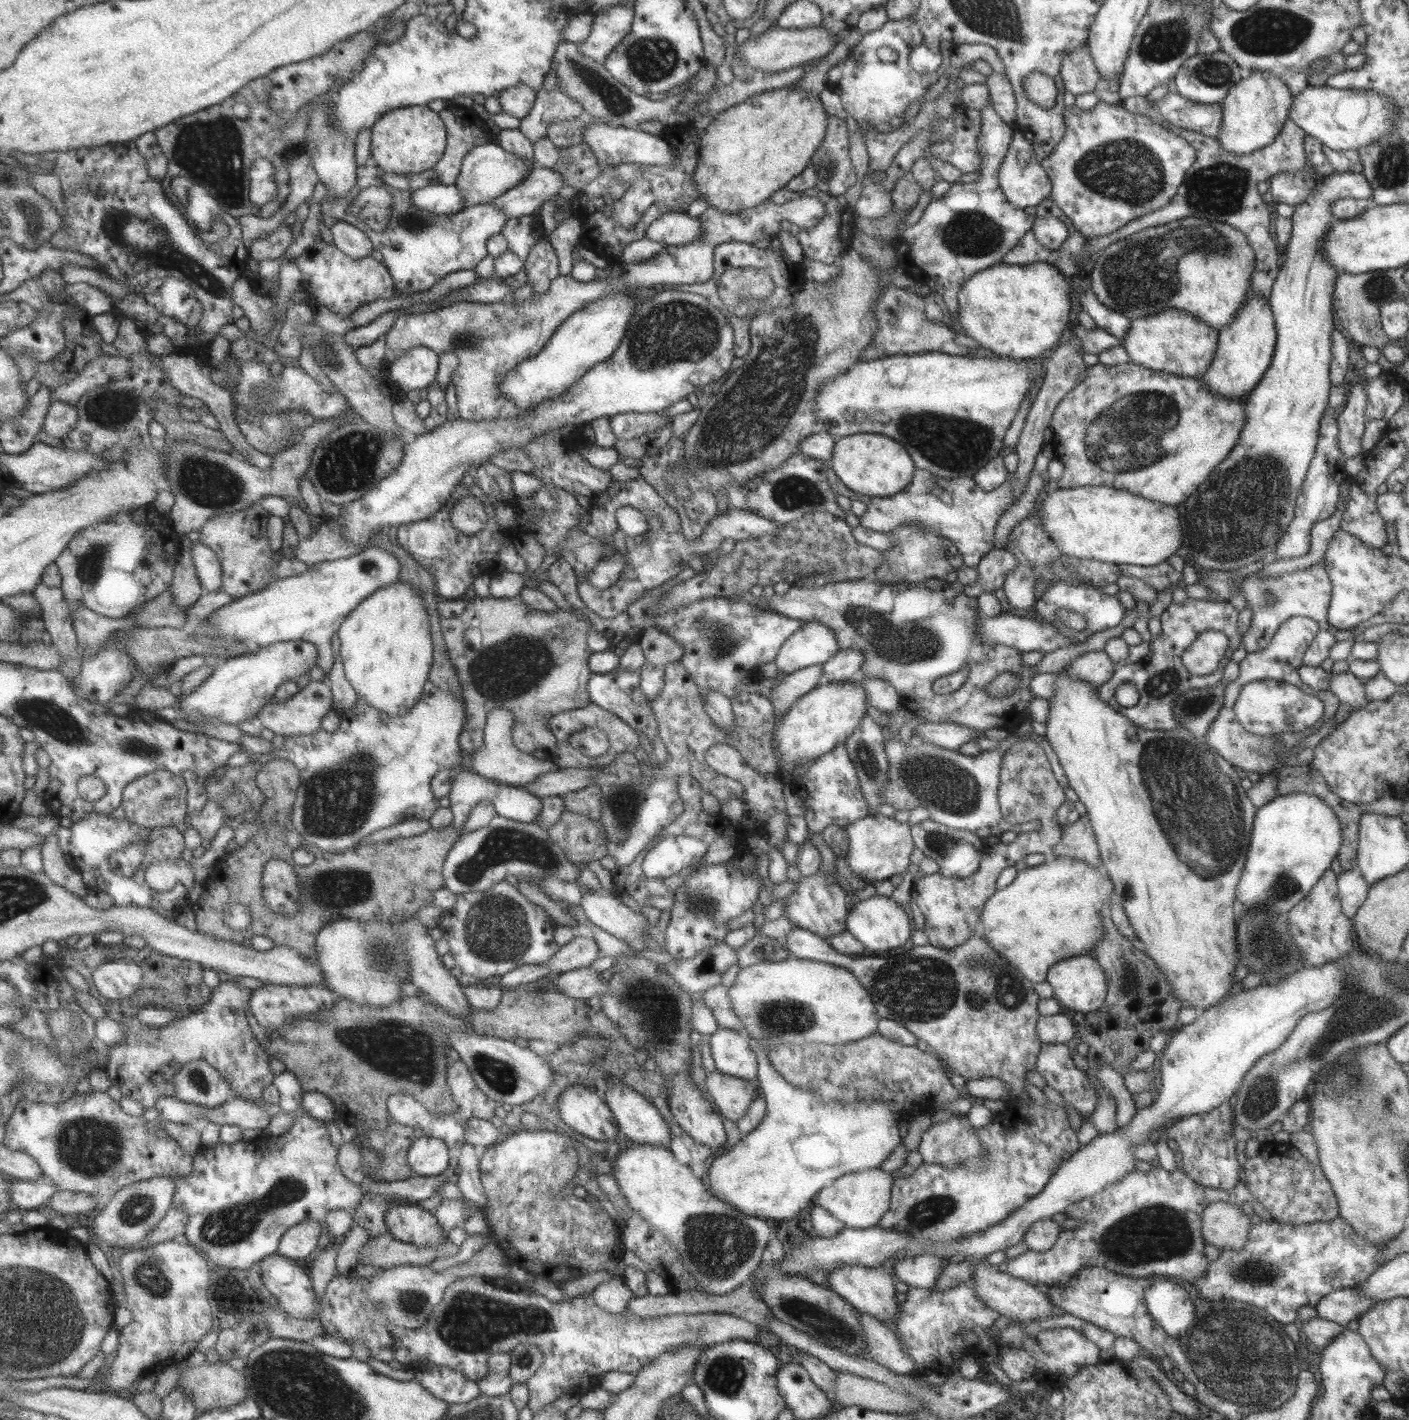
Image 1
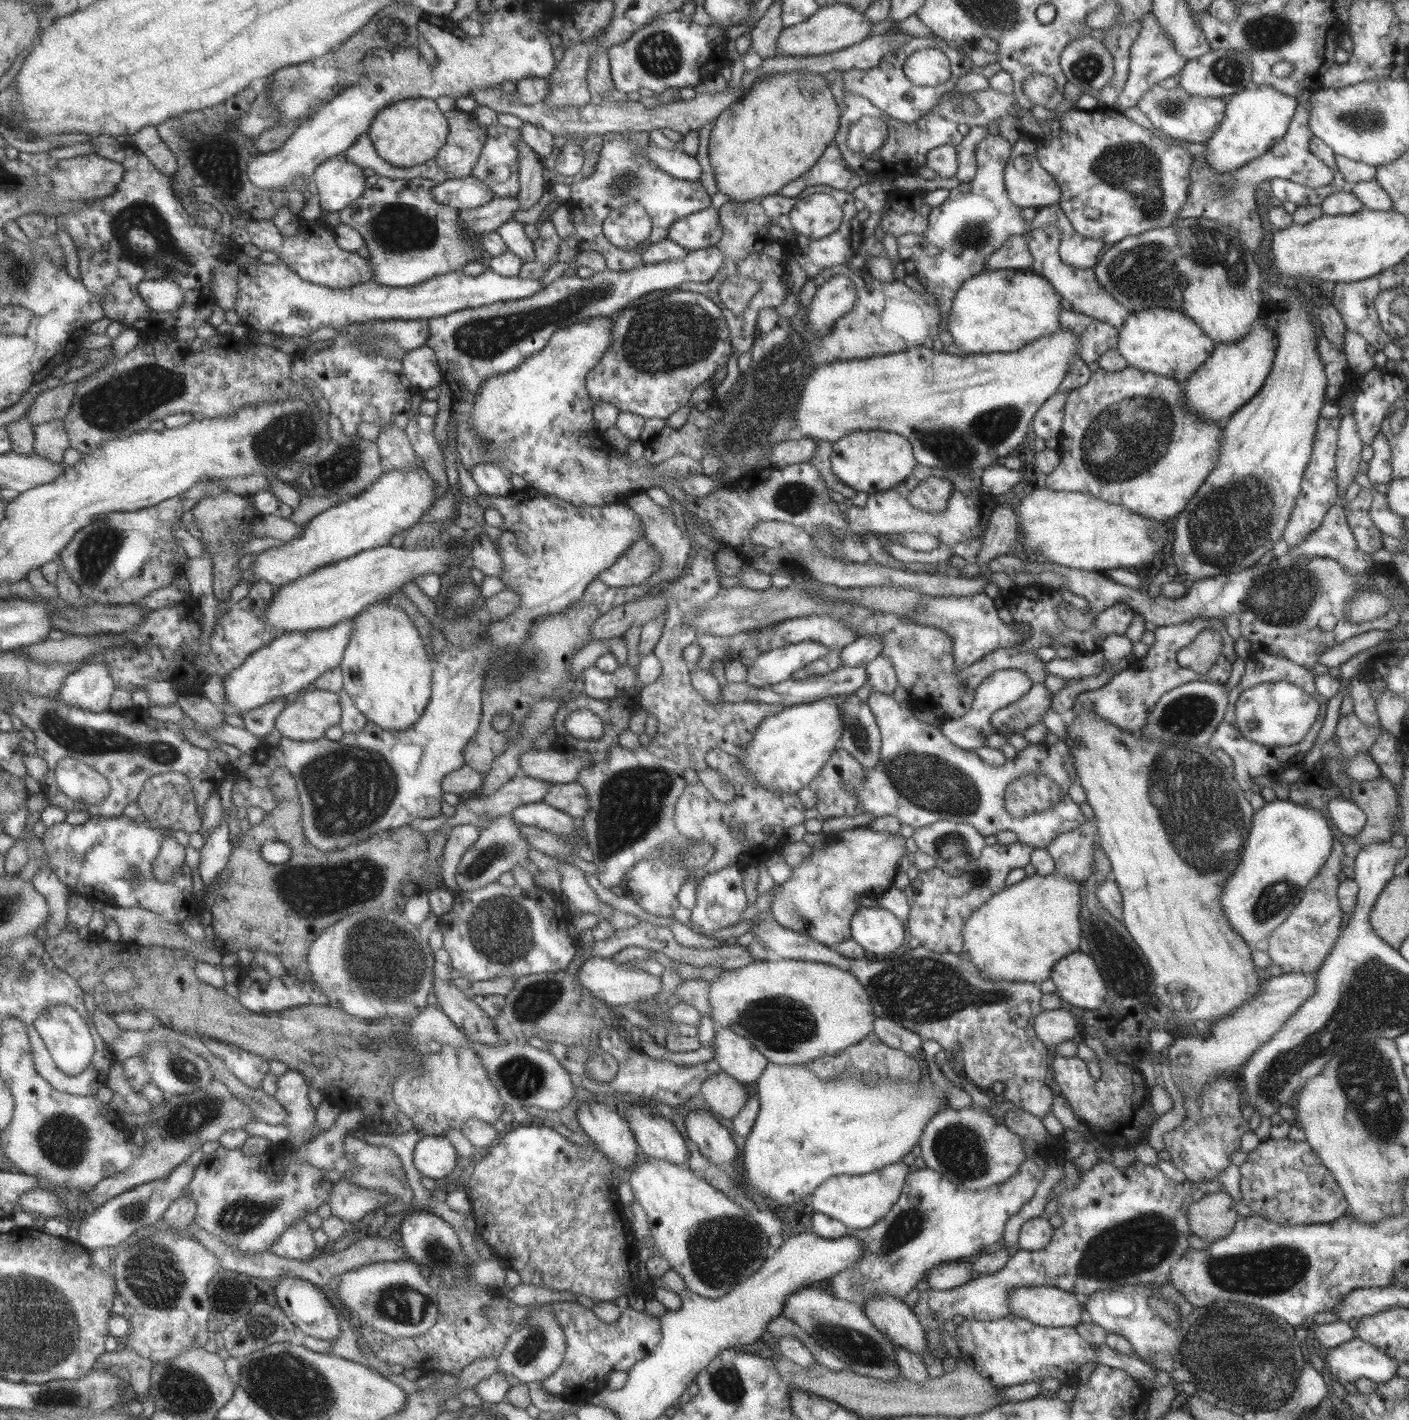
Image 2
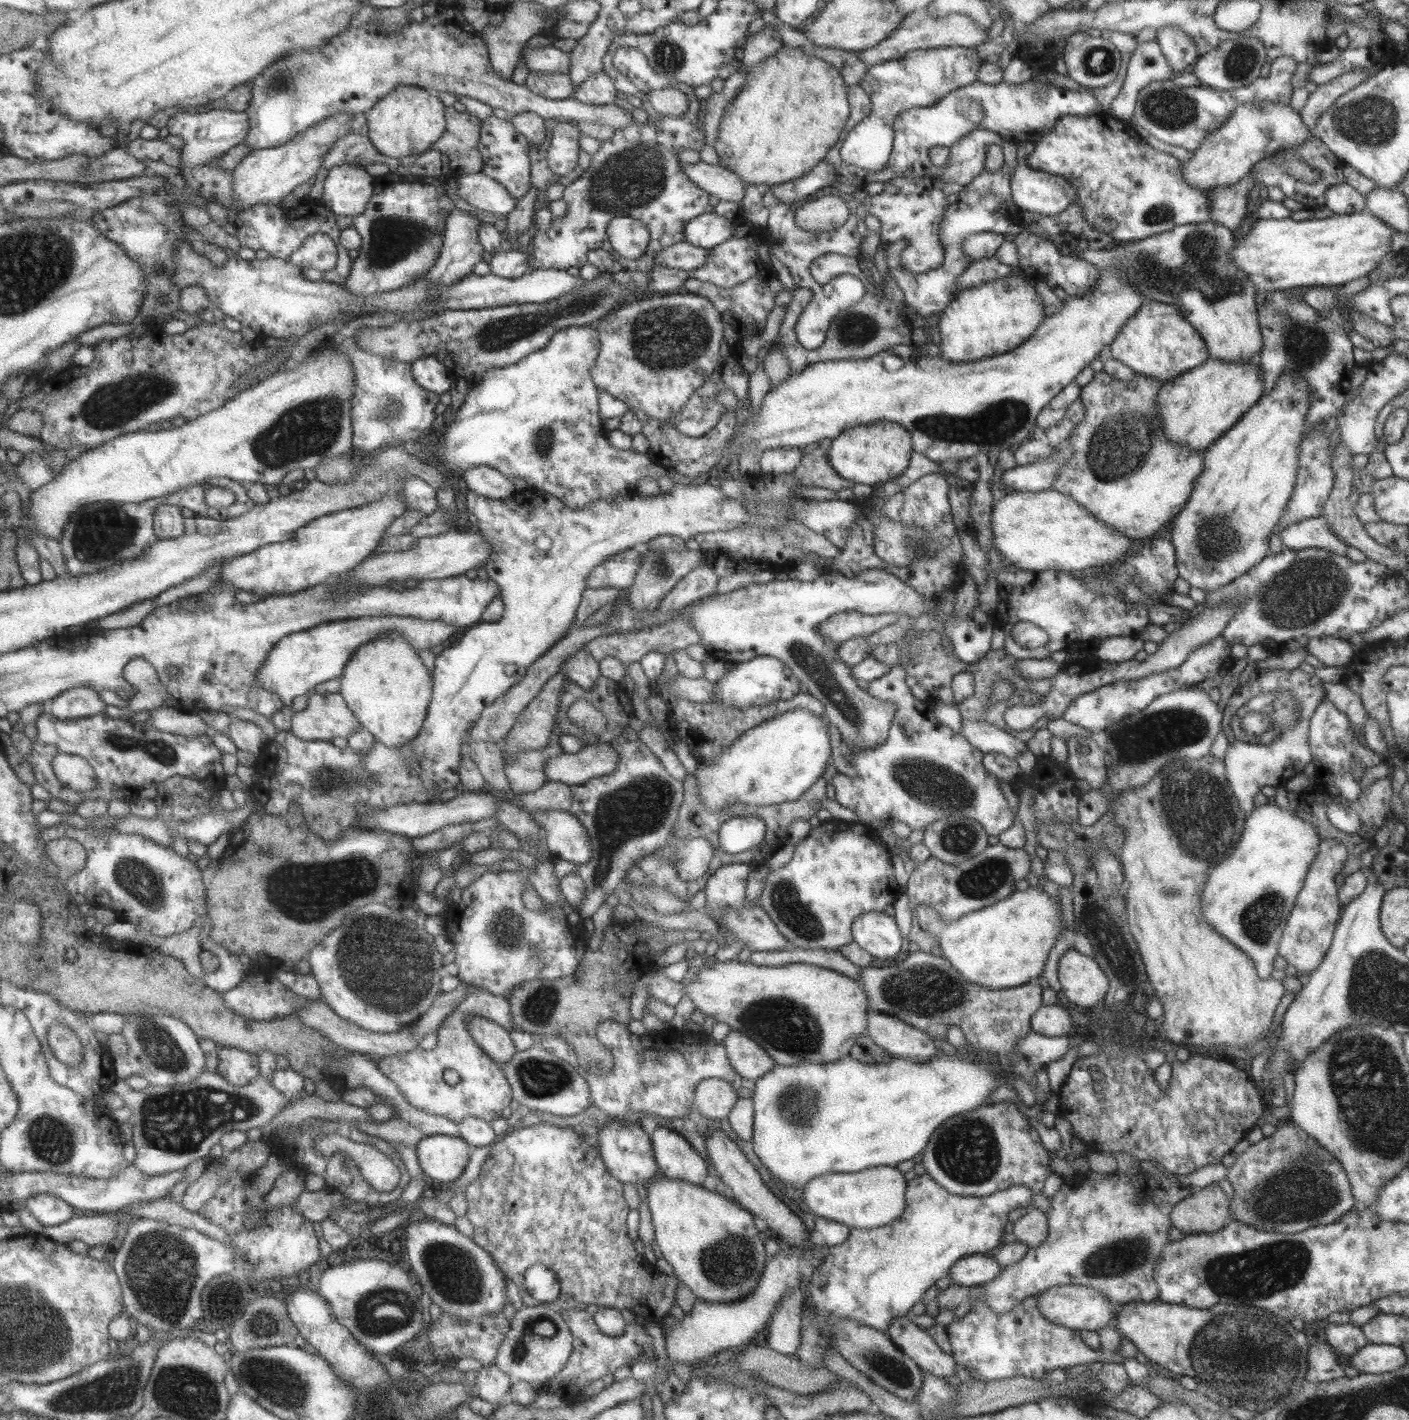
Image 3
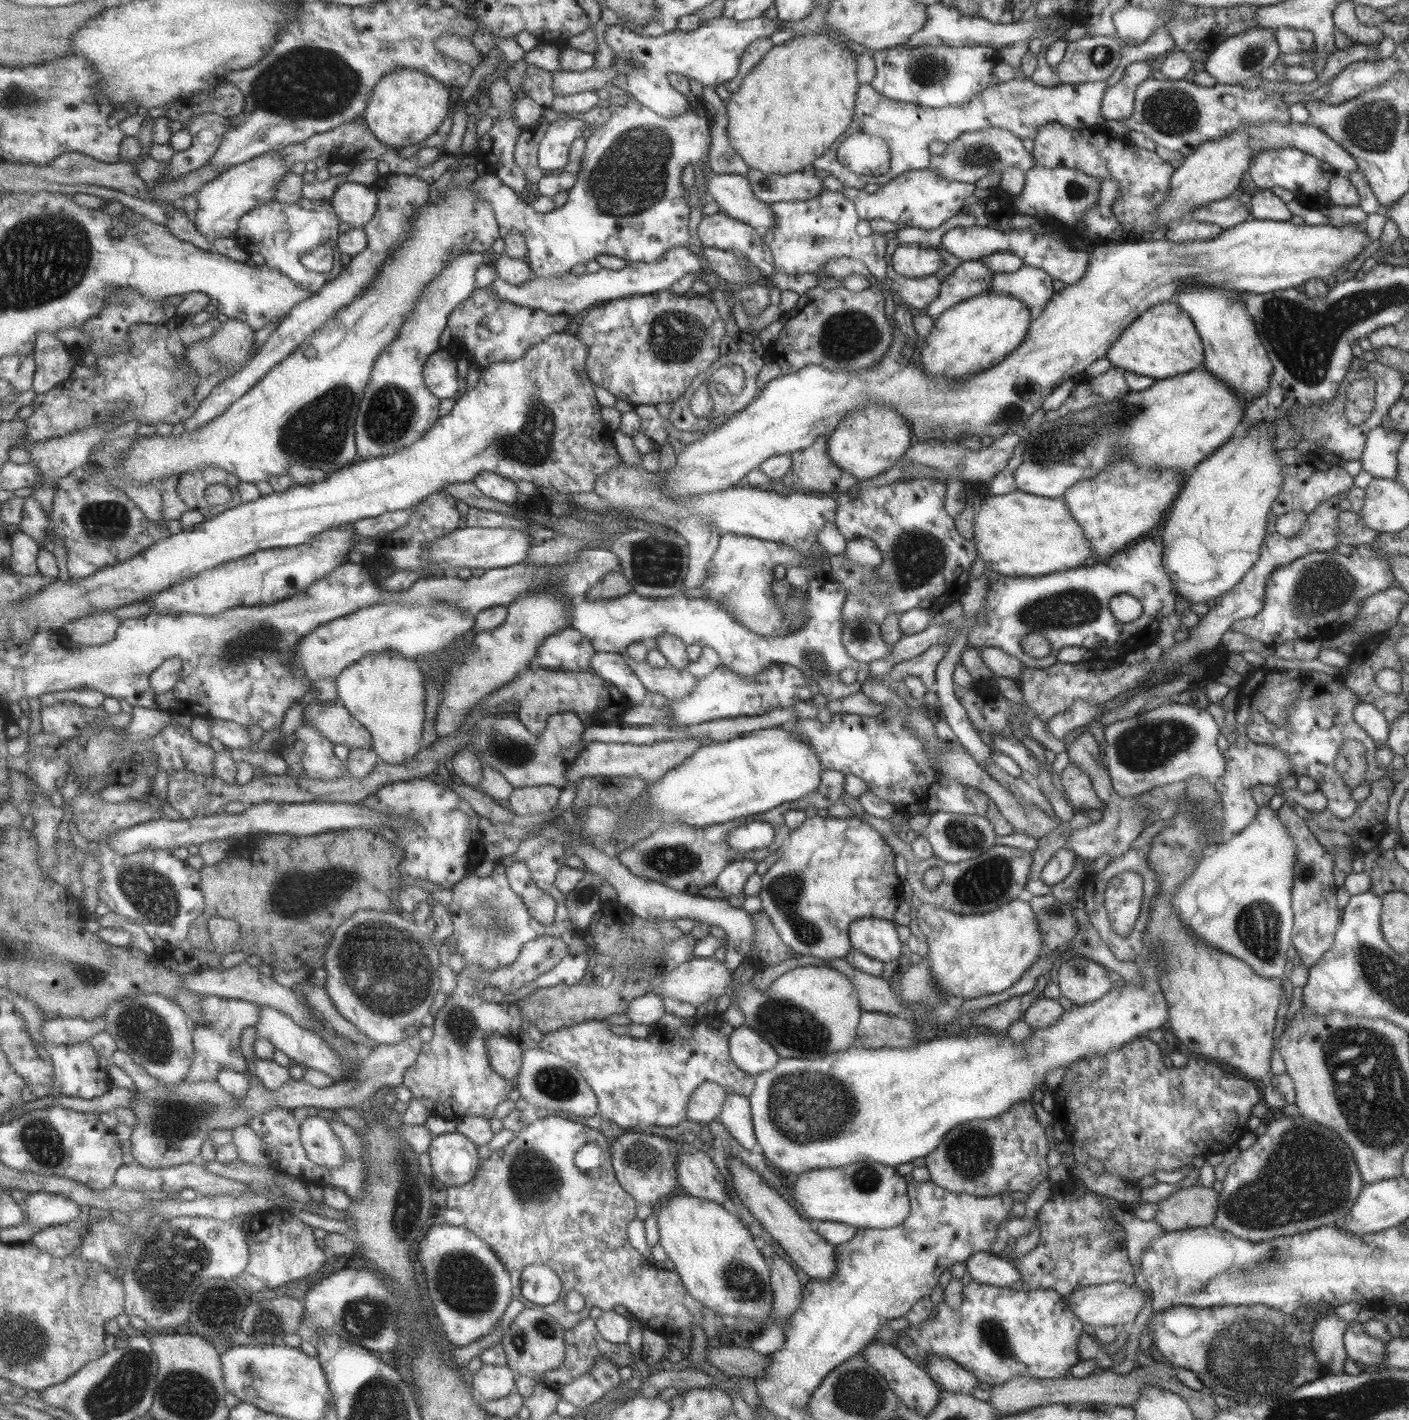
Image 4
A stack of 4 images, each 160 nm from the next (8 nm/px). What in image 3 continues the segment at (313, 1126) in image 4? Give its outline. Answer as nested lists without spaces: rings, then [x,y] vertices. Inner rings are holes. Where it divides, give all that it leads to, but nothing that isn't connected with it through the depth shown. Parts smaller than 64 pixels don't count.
[[[331,1134],[317,1139],[315,1150],[328,1159],[339,1154],[345,1156],[345,1160],[359,1175],[363,1175],[373,1188],[381,1192],[395,1190],[401,1182],[401,1169],[389,1155],[383,1154],[375,1146]]]

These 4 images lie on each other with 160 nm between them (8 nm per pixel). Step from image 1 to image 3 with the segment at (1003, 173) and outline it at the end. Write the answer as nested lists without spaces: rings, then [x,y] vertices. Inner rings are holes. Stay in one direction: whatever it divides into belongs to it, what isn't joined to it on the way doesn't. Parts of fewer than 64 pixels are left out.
[[[1025,142],[1017,144],[1015,168],[1013,168],[1009,178],[1010,195],[1015,206],[1018,206],[1021,211],[1029,210],[1036,216],[1054,215],[1061,212],[1068,204],[1075,202],[1075,191],[1071,185],[1067,184],[1063,176],[1051,175],[1044,171],[1029,168],[1026,158],[1032,153],[1033,147]]]

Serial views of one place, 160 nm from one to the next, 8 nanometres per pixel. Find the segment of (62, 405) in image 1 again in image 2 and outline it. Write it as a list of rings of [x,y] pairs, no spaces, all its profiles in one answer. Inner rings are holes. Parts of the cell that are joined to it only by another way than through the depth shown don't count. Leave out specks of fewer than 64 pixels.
[[[66,420],[43,421],[35,425],[34,429],[36,434],[35,453],[45,457],[47,460],[60,464],[65,470],[67,468],[65,464],[65,452],[67,452],[67,448],[72,447]]]

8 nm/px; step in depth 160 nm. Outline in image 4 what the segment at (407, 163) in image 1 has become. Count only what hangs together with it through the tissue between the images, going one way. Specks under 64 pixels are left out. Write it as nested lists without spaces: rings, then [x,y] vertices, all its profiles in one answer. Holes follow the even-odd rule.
[[[404,68],[384,76],[374,90],[366,122],[379,141],[393,149],[420,144],[434,136],[449,116],[449,88],[422,70]]]

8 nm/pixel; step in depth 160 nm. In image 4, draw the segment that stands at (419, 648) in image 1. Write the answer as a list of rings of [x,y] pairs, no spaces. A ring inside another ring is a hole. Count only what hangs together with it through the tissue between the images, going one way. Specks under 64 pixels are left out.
[[[393,652],[369,654],[336,678],[340,701],[373,734],[373,748],[382,762],[403,764],[423,746],[426,674],[422,660],[405,660]]]

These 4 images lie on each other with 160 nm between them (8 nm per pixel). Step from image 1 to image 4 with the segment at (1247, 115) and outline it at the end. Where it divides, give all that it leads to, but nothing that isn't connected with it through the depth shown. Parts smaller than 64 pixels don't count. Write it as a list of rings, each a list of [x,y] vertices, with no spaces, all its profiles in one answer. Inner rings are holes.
[[[1289,122],[1289,124],[1241,124],[1229,136],[1221,140],[1211,140],[1201,144],[1181,160],[1174,170],[1166,198],[1156,210],[1156,219],[1167,224],[1188,219],[1195,207],[1213,204],[1216,200],[1223,200],[1236,192],[1239,181],[1245,172],[1248,172],[1251,159],[1267,150],[1293,148],[1309,154],[1317,160],[1325,162],[1341,174],[1357,172],[1357,165],[1351,155],[1347,155],[1341,147],[1330,140],[1321,130],[1307,122]]]

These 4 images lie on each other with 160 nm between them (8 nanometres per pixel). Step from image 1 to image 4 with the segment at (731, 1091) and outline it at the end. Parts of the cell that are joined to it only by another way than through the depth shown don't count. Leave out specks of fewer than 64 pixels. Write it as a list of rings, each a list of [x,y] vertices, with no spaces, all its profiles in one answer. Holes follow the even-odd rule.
[[[701,1082],[687,1099],[686,1119],[703,1124],[717,1120],[727,1094],[719,1084]]]

